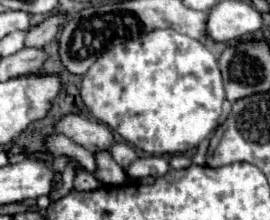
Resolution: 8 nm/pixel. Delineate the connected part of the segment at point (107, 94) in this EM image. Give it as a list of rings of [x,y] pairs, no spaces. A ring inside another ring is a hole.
[[[168,28],[104,52],[84,74],[80,96],[96,120],[118,132],[132,146],[150,154],[184,154],[196,148],[216,128],[224,102],[224,86],[212,52],[198,40]]]

